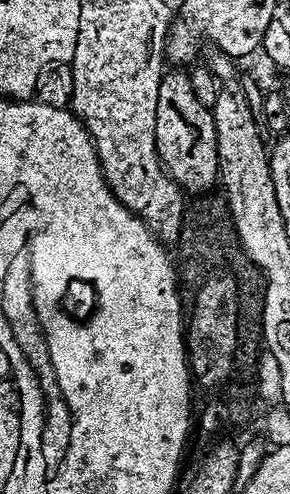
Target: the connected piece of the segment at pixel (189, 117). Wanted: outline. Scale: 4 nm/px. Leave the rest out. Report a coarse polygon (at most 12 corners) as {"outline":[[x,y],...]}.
{"outline":[[187,72],[160,79],[156,150],[189,194],[217,184],[212,111]]}

